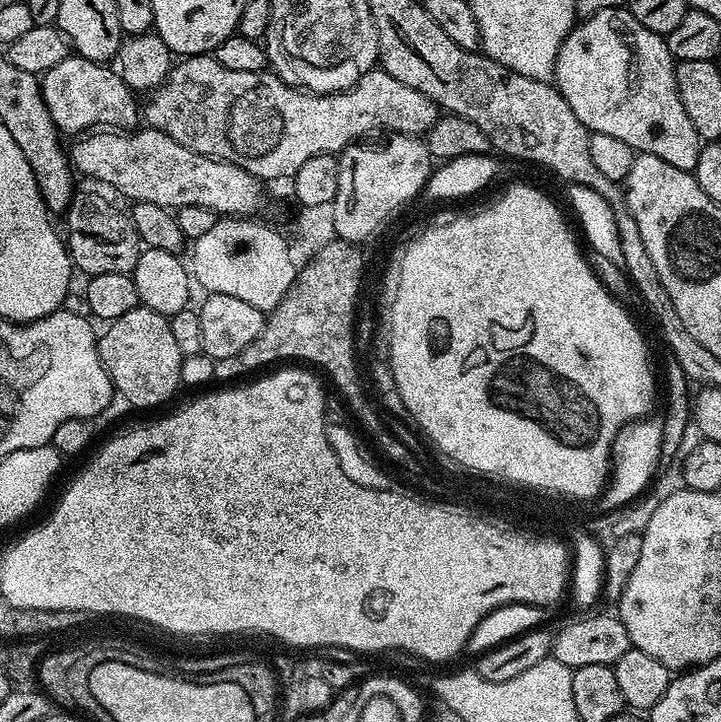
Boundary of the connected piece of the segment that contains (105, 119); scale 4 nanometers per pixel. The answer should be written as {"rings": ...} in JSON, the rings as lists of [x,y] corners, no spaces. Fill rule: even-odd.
{"rings":[[[70,54],[62,58],[58,66],[50,66],[50,70],[39,77],[39,81],[46,110],[50,110],[50,118],[54,118],[54,126],[61,133],[84,134],[97,126],[108,130],[132,130],[137,127],[137,97],[126,86],[126,82],[122,82],[115,67],[107,63]]]}

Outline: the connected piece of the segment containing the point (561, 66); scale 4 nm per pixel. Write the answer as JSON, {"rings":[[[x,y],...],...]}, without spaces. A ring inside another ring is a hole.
{"rings":[[[627,7],[611,8],[610,10],[598,10],[598,14],[593,16],[583,17],[576,27],[570,30],[570,34],[564,39],[562,46],[558,50],[554,83],[562,94],[562,98],[566,98],[570,110],[574,110],[578,122],[582,122],[582,126],[587,128],[589,133],[610,134],[613,138],[626,142],[626,146],[630,146],[637,154],[649,152],[654,154],[654,158],[662,158],[662,162],[670,162],[670,166],[678,166],[678,170],[695,173],[702,141],[700,135],[694,130],[690,117],[686,114],[686,109],[682,107],[682,98],[678,94],[678,82],[676,81],[676,66],[677,61],[673,60],[670,54],[668,41],[661,33],[646,30],[646,26],[642,26],[642,22],[638,22],[638,18],[634,18],[634,14],[629,12]]]}

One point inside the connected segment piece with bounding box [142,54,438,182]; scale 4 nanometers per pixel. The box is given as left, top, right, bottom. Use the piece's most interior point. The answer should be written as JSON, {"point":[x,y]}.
{"point":[254,120]}

